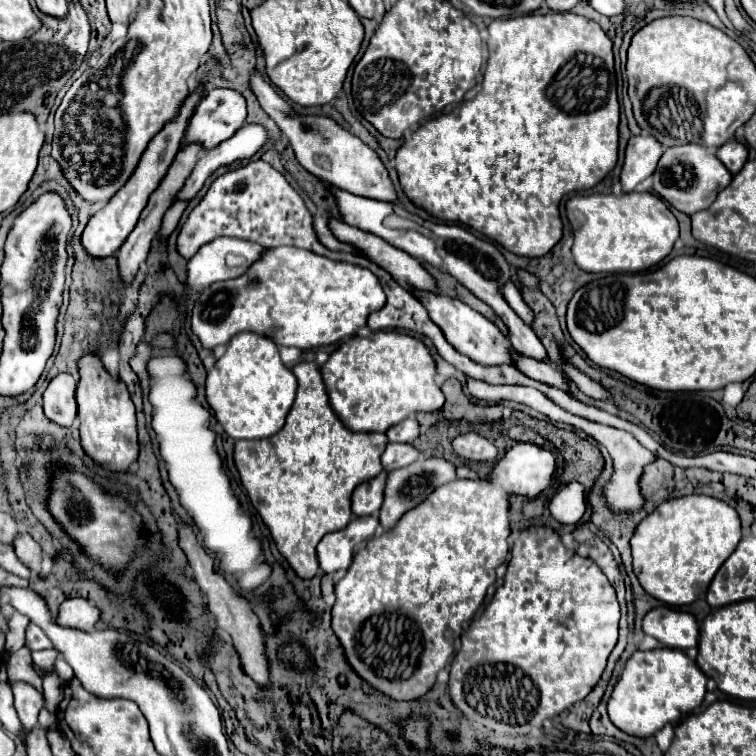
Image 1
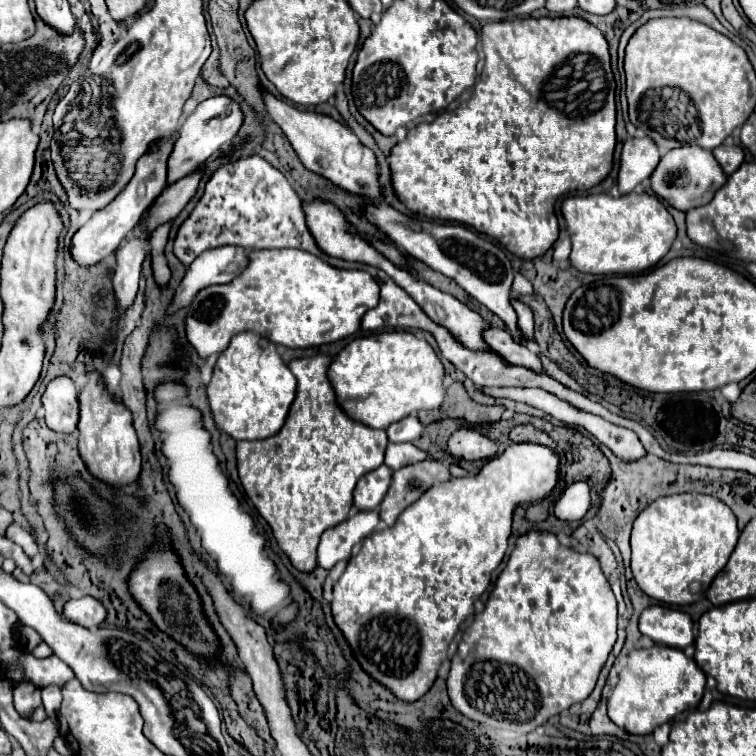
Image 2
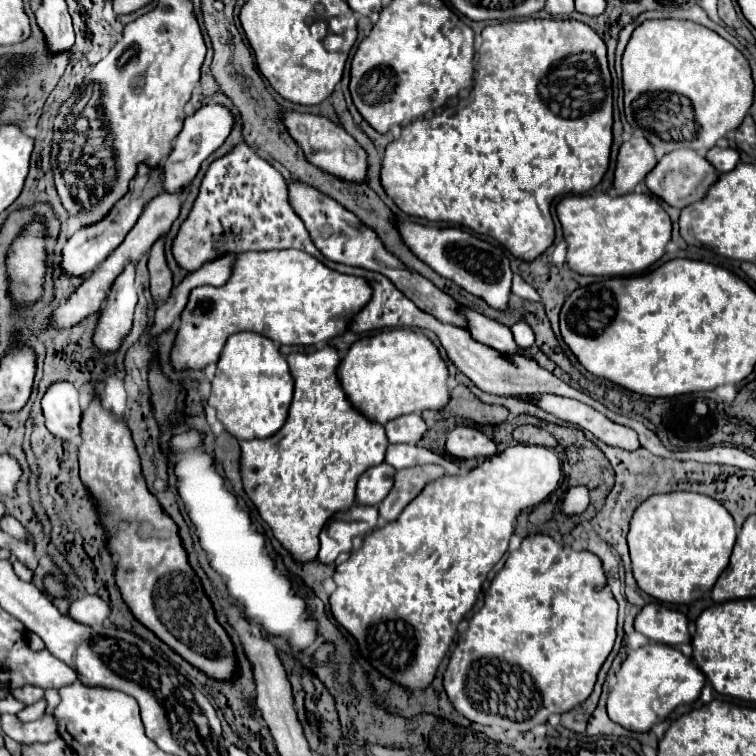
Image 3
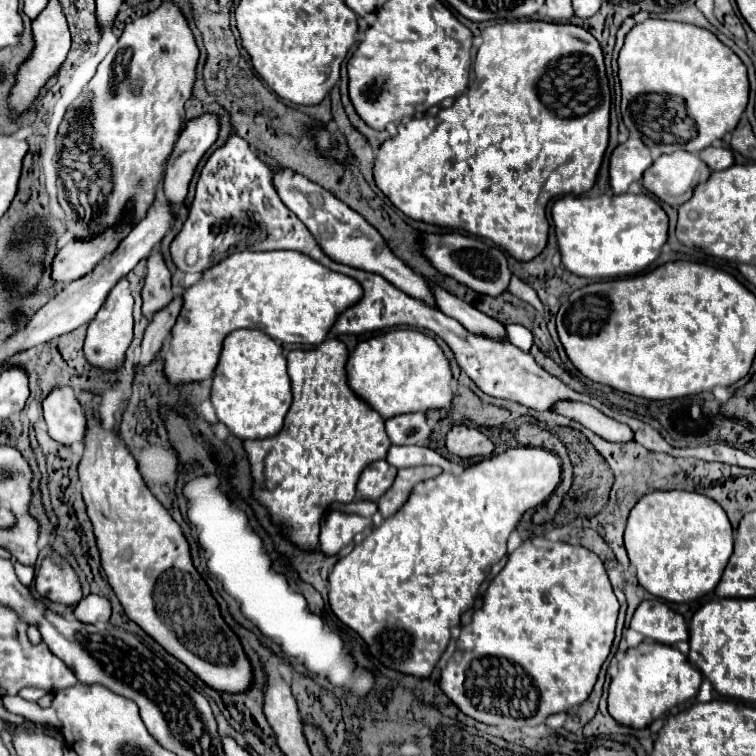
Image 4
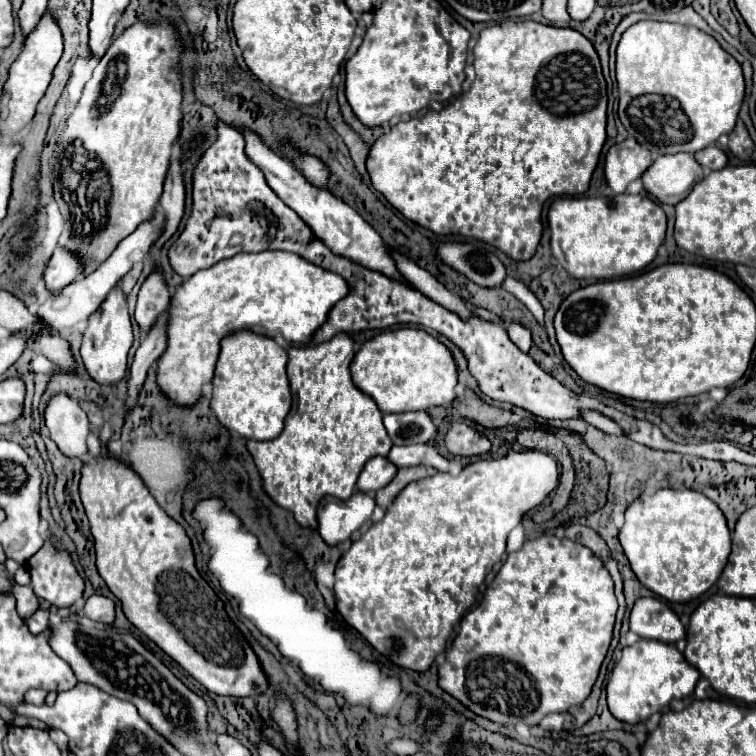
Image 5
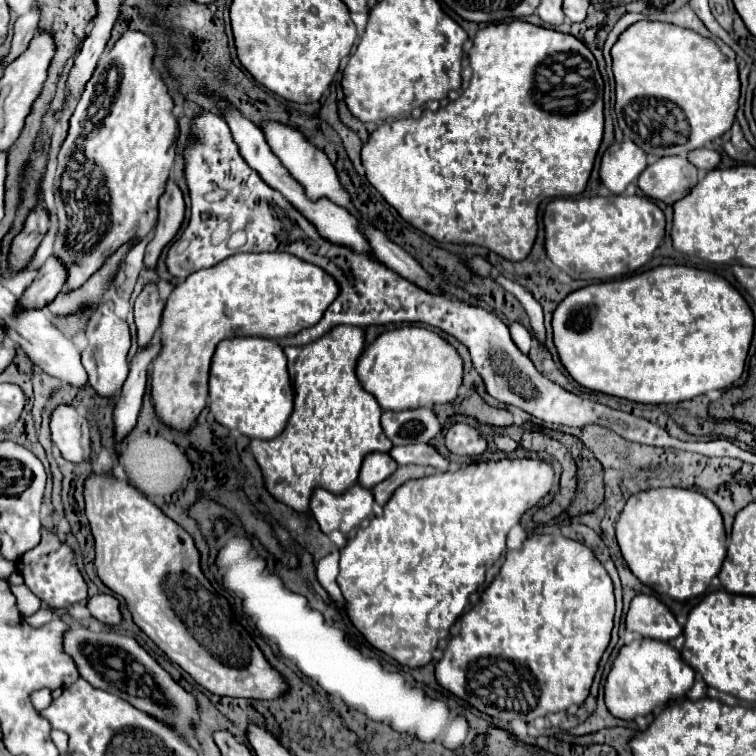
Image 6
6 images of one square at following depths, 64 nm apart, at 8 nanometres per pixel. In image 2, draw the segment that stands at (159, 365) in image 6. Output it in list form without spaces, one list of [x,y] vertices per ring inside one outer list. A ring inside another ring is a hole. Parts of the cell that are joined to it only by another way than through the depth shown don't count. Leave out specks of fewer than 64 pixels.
[[[258,250],[250,254],[248,268],[236,280],[222,286],[202,288],[194,296],[188,316],[186,316],[186,338],[188,344],[200,358],[210,358],[226,350],[230,338],[238,332],[256,332],[274,344],[288,348],[310,348],[328,342],[342,340],[360,328],[360,318],[364,312],[378,304],[378,284],[368,272],[360,270],[338,270],[320,258],[304,250]]]

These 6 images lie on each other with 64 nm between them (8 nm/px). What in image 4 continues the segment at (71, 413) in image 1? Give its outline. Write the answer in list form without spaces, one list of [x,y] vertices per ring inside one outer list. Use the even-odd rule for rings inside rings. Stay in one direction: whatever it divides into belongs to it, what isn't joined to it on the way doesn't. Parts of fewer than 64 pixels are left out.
[[[70,386],[54,388],[44,400],[44,420],[50,438],[70,448],[82,448],[86,436],[86,414]]]

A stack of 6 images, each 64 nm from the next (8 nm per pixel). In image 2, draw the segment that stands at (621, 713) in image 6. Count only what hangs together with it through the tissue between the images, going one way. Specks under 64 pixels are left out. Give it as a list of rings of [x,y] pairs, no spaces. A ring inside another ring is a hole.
[[[654,644],[650,648],[632,650],[628,654],[628,662],[620,674],[620,682],[616,684],[616,688],[612,690],[612,694],[608,698],[608,716],[616,726],[624,728],[630,734],[650,734],[656,726],[670,722],[678,712],[696,708],[704,694],[704,686],[706,686],[704,672],[700,672],[696,662],[692,658],[688,658],[682,650],[670,648],[670,646],[660,646],[660,644]]]

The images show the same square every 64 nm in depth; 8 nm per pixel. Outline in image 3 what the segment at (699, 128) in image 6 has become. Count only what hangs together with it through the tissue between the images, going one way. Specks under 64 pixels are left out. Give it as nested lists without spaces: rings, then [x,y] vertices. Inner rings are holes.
[[[674,18],[646,20],[632,32],[622,54],[622,88],[626,120],[654,146],[656,158],[678,148],[700,150],[700,154],[704,154],[720,138],[740,126],[754,96],[750,66],[740,50],[706,26]]]

